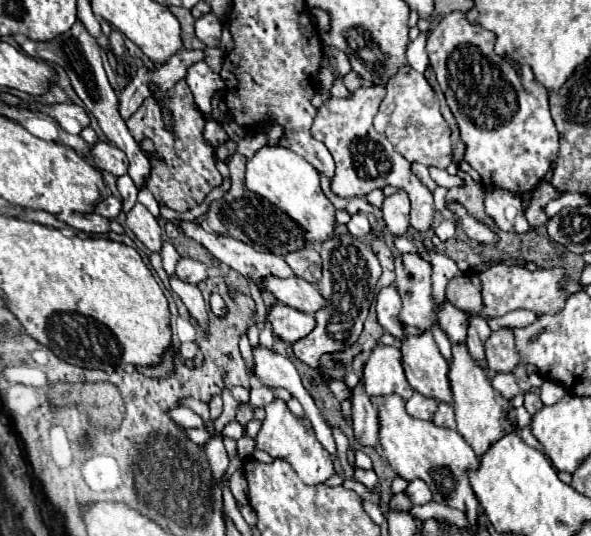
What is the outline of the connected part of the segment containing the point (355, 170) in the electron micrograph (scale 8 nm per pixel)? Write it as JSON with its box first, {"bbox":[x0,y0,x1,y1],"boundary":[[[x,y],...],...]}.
{"bbox":[311,86,433,232],"boundary":[[[361,86],[347,98],[329,98],[317,110],[317,116],[311,126],[311,136],[323,142],[335,158],[337,172],[331,180],[333,194],[341,198],[367,196],[375,188],[393,186],[409,194],[411,200],[411,228],[415,232],[425,232],[431,228],[433,220],[433,194],[419,182],[411,172],[411,162],[407,162],[395,148],[373,128],[373,116],[381,100],[385,98],[383,86]]]}

